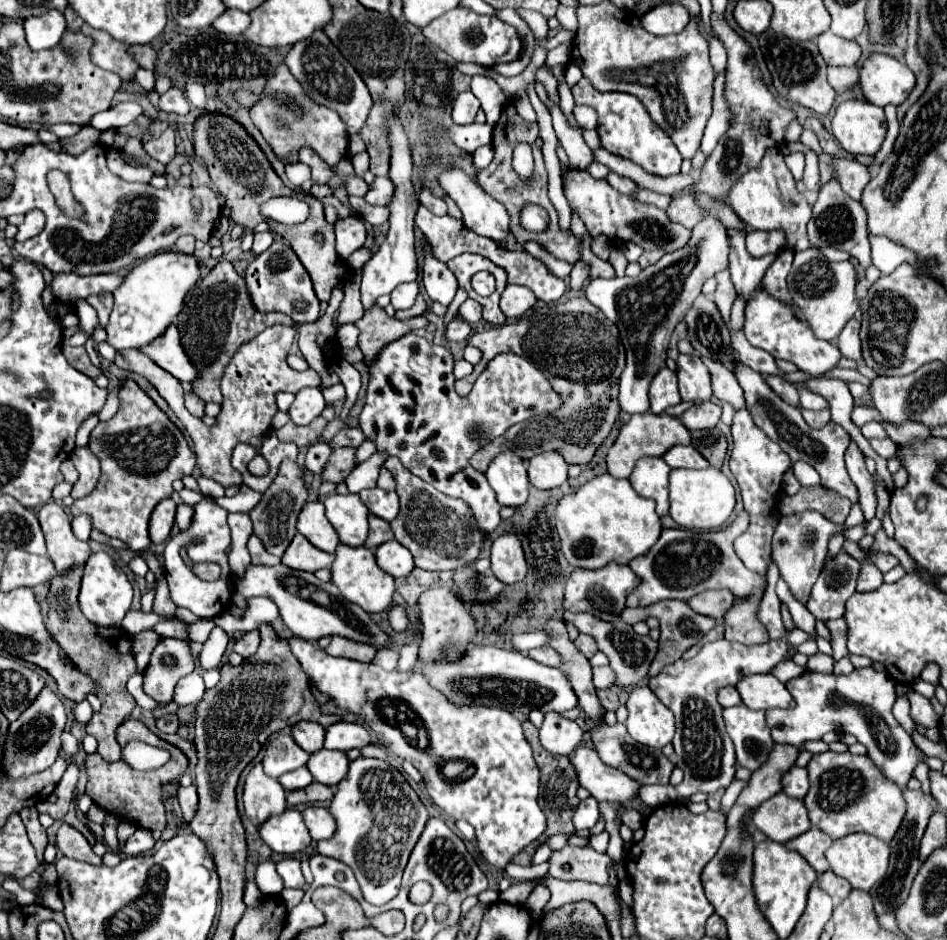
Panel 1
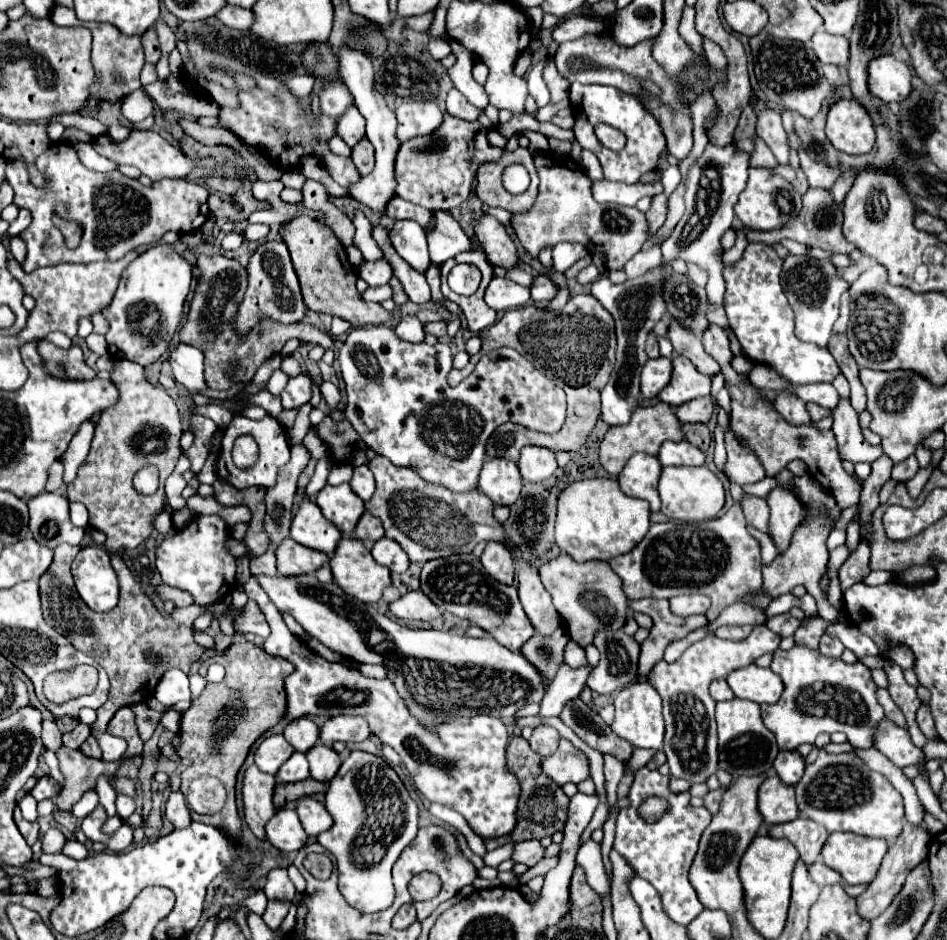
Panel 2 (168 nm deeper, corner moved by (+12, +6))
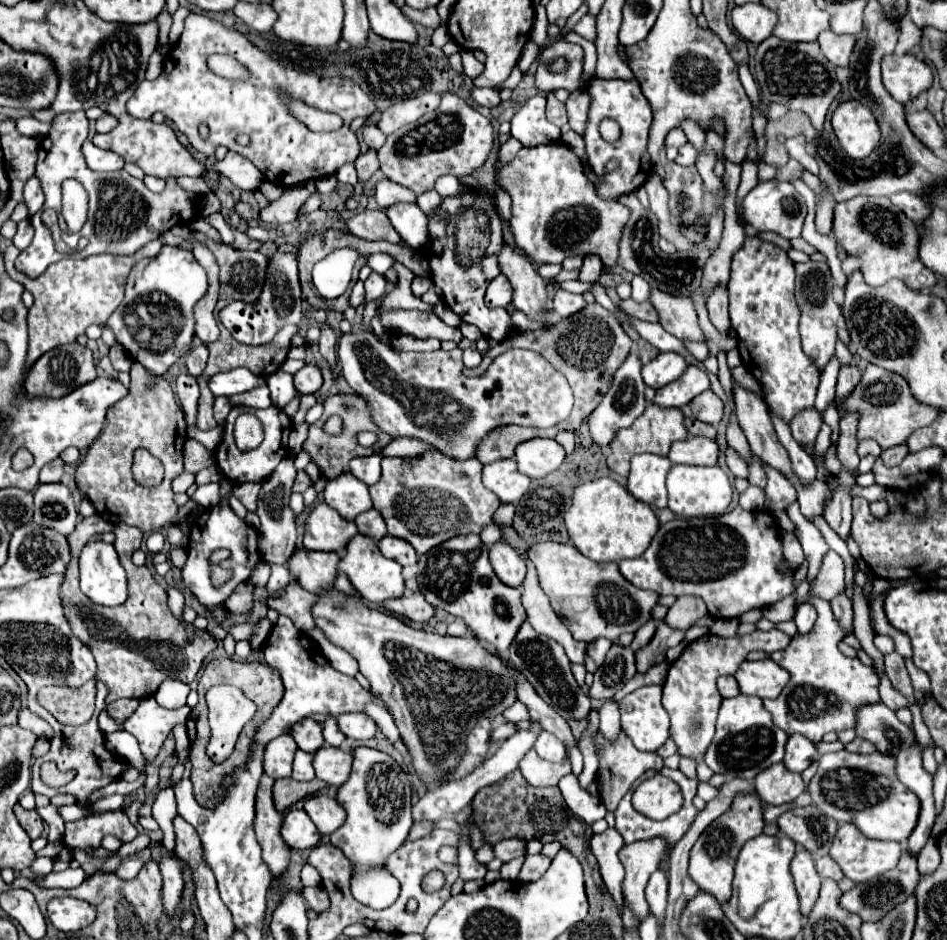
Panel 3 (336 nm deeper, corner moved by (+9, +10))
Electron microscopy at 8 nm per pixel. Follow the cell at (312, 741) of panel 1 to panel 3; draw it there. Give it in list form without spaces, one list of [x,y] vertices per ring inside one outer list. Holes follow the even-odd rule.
[[[302,719],[298,725],[294,725],[292,737],[296,745],[306,753],[316,753],[324,745],[322,727],[314,719]]]

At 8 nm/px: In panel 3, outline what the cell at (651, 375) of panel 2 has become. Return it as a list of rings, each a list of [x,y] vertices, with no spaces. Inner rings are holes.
[[[660,353],[648,365],[642,367],[642,377],[648,387],[660,389],[676,381],[686,369],[688,369],[688,363],[680,353]]]

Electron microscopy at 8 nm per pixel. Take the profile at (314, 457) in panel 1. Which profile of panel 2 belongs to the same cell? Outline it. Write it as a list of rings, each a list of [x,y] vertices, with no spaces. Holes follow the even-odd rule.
[[[303,443],[291,447],[291,459],[283,469],[279,469],[279,481],[265,495],[267,515],[265,515],[265,531],[271,537],[271,545],[277,547],[289,535],[291,513],[293,513],[293,495],[297,491],[297,479],[309,463],[311,453]]]

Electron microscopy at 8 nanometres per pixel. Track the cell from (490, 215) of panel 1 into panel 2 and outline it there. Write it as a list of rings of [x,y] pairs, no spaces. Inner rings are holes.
[[[483,213],[473,223],[473,233],[479,247],[483,247],[483,251],[487,253],[491,265],[503,265],[507,269],[517,267],[517,247],[513,239],[507,235],[507,229],[493,215]]]

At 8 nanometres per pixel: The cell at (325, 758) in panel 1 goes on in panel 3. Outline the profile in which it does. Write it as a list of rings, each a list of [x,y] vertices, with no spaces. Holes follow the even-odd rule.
[[[324,745],[314,753],[314,769],[316,777],[326,781],[328,785],[340,787],[348,781],[352,767],[352,753],[346,753],[338,747]]]

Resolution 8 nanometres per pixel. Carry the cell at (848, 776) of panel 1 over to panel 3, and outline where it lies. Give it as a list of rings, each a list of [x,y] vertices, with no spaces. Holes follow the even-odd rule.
[[[848,751],[822,755],[808,793],[812,803],[828,817],[834,817],[838,823],[854,823],[870,839],[902,843],[914,831],[920,815],[920,799],[896,775],[896,759],[878,751],[872,755]]]

